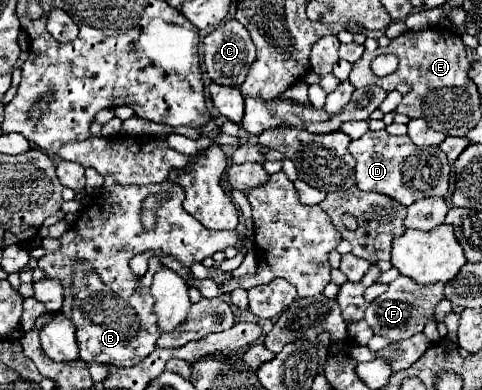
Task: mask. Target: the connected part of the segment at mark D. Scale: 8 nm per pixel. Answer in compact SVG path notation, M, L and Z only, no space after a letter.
M380 130L352 140L348 150L356 158L356 182L364 192L382 192L404 206L448 192L450 164L438 146L418 148L408 136L390 136L386 130Z

